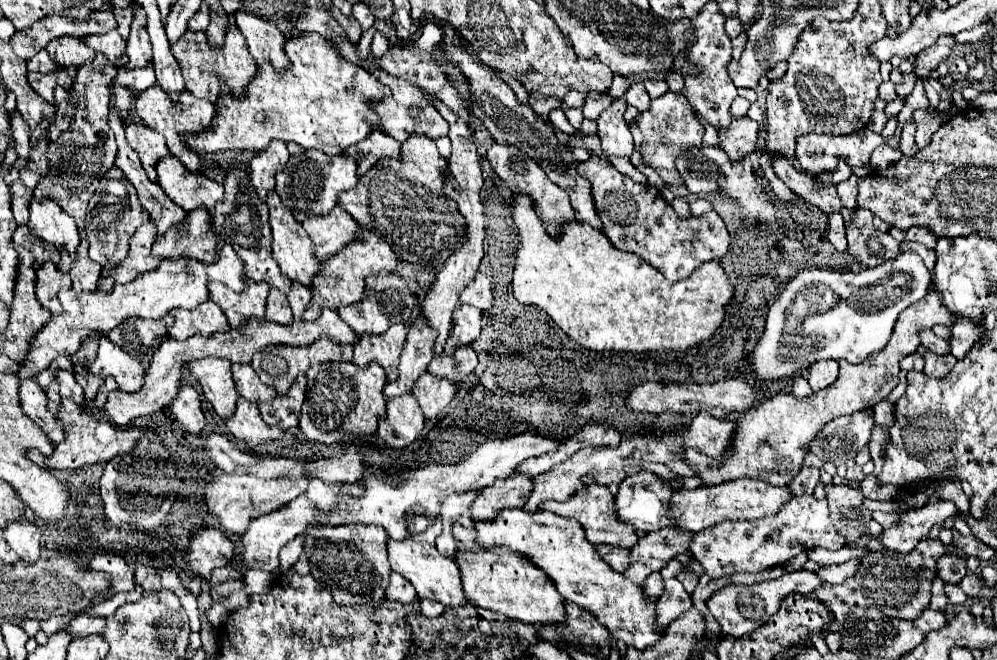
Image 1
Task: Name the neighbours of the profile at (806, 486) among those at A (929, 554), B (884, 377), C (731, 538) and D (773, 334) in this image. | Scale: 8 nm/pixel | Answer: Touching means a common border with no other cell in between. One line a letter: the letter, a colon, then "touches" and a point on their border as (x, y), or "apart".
A: apart
B: touches (795, 475)
C: touches (802, 494)
D: apart

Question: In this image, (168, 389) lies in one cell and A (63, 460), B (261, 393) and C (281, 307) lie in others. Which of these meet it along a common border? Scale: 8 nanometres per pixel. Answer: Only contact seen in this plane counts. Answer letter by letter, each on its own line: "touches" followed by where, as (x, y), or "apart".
A: touches (113, 423)
B: touches (241, 363)
C: touches (278, 322)

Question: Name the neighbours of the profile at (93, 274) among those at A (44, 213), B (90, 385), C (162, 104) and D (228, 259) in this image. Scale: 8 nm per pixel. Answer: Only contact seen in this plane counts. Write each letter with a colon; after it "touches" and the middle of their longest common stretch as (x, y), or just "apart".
A: touches (75, 249)
B: apart
C: apart
D: touches (83, 291)

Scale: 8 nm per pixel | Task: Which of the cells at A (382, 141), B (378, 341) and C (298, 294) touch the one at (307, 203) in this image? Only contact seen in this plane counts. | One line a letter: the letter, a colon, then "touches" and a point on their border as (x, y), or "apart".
A: touches (355, 162)
B: apart
C: apart

